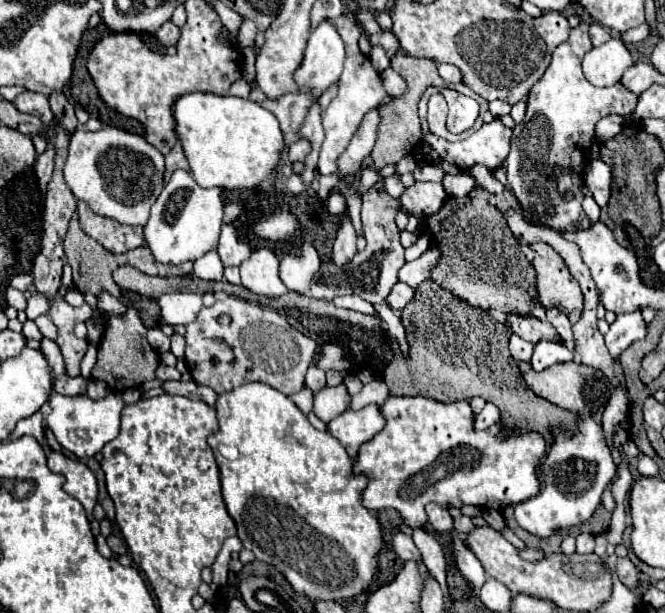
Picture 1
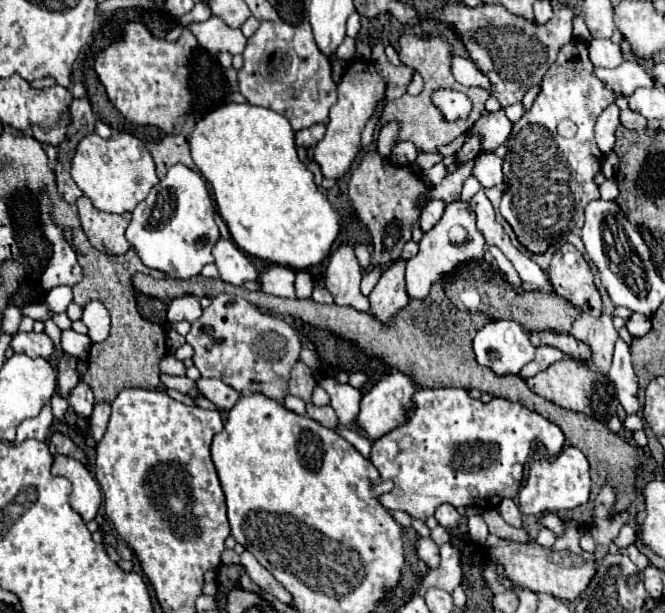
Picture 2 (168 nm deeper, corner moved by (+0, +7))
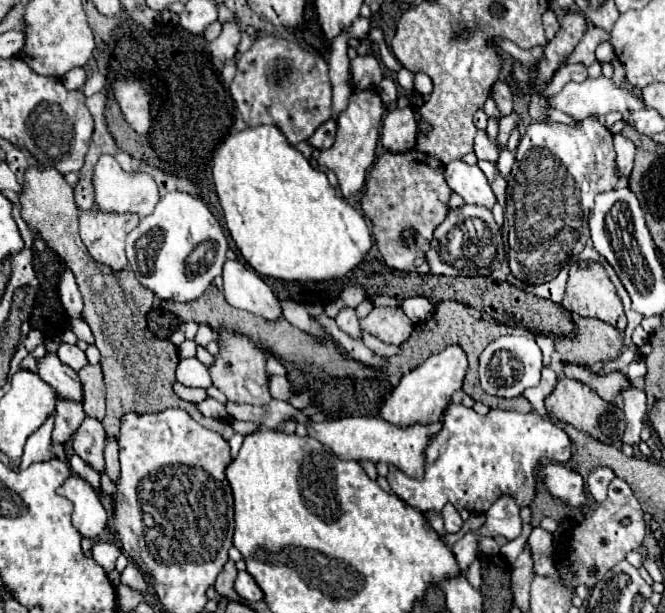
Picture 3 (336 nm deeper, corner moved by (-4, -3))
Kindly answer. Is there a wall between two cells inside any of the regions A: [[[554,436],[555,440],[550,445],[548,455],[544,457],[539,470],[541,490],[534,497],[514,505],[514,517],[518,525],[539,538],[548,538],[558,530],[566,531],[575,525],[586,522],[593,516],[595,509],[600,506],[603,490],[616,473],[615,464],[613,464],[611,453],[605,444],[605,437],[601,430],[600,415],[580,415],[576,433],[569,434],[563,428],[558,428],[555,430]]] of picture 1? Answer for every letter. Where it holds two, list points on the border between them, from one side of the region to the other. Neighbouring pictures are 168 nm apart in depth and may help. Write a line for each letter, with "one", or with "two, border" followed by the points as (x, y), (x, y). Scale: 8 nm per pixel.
A: one

